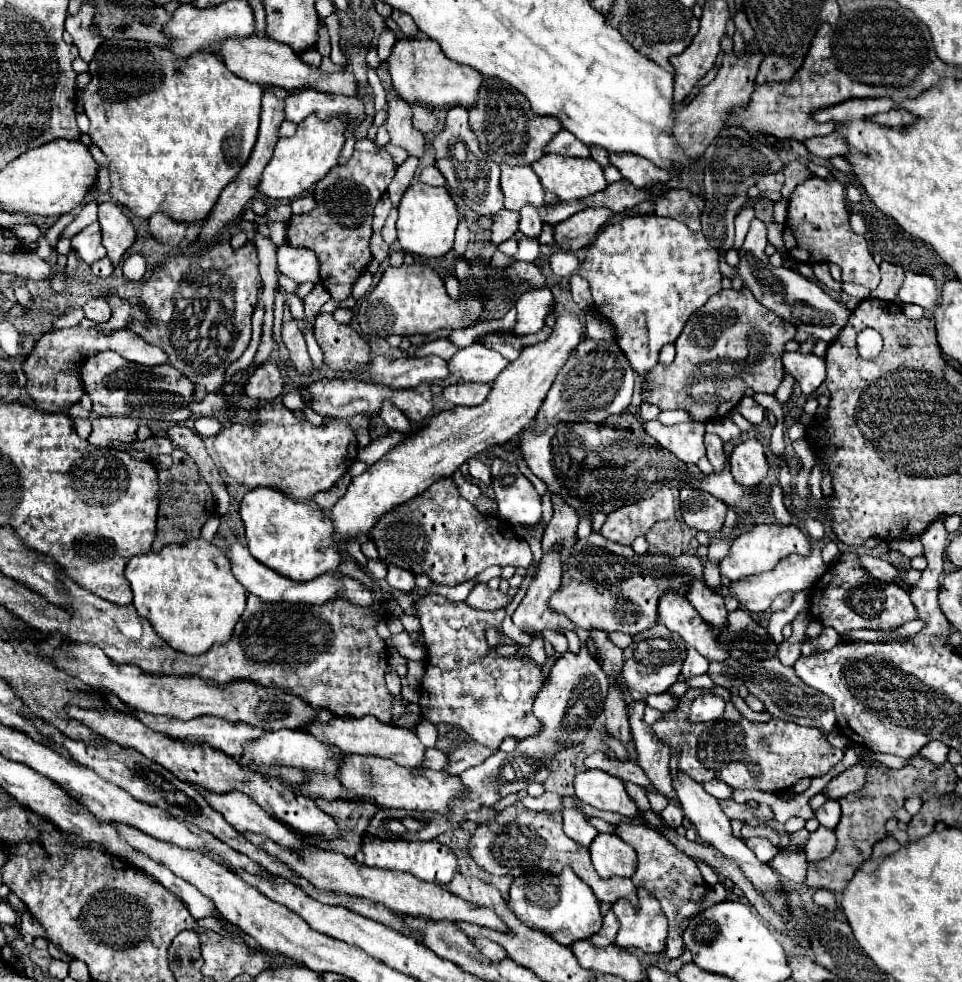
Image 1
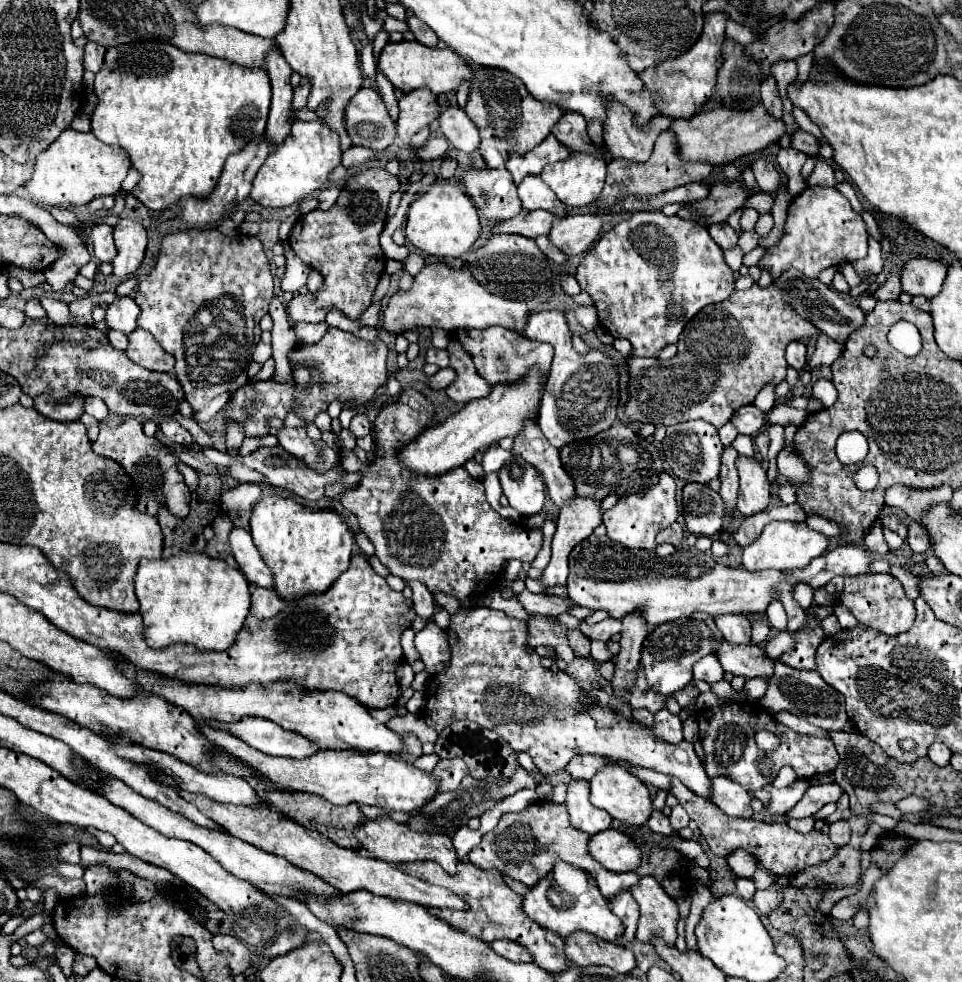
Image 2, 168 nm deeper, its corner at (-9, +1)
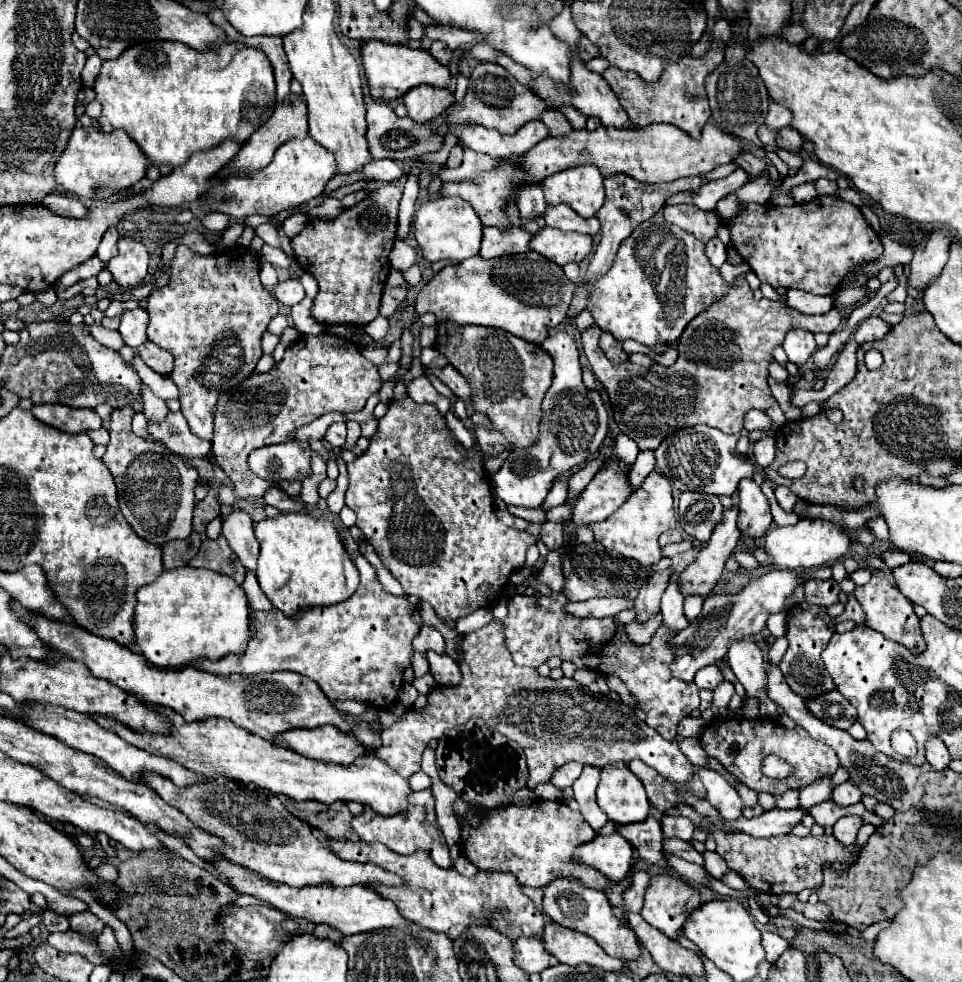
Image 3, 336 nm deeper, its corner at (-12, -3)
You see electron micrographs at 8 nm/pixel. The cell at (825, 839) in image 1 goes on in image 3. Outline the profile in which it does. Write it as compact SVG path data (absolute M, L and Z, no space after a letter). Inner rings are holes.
M842 817L834 825L834 837L842 841L842 845L854 845L856 833L862 827L862 817Z

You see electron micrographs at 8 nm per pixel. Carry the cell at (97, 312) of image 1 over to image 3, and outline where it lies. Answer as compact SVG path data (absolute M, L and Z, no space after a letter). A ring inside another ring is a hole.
M136 307L132 311L126 311L122 315L122 323L120 323L120 335L124 337L126 345L132 349L138 349L142 343L148 341L146 335L146 327L148 327L148 313L142 307Z

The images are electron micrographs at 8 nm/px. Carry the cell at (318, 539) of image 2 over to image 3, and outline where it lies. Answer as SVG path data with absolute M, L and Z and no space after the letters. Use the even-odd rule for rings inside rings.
M282 513L276 519L260 521L256 525L256 539L260 543L260 557L256 569L258 583L266 597L272 601L272 605L280 609L284 615L296 615L296 611L300 611L302 607L336 605L356 593L360 583L358 569L348 557L344 543L338 535L338 529L330 519L314 519L310 515L300 513Z

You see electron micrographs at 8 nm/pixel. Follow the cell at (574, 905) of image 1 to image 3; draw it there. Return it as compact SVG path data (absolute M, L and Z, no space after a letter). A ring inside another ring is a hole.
M574 877L554 879L552 883L548 883L544 887L544 913L554 923L592 937L610 957L618 957L622 961L634 961L640 957L638 939L628 929L628 925L614 915L612 905L608 903L604 891L586 889L584 885L578 885L578 881L574 881Z

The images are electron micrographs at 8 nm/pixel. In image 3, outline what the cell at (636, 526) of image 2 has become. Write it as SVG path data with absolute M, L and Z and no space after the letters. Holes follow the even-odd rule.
M652 471L642 485L622 503L618 511L614 511L602 523L588 525L594 531L594 539L602 543L606 549L618 551L622 557L634 559L640 565L654 565L660 561L660 545L658 537L664 531L676 527L676 511L672 503L672 487L670 483L656 471Z

